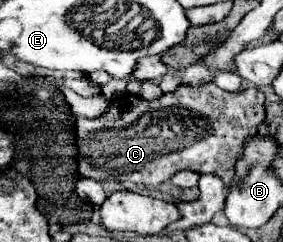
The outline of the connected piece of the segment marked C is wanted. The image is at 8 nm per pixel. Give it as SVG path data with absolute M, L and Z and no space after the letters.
M208 84L204 88L192 88L192 86L178 86L174 92L170 94L162 94L158 100L152 100L152 102L144 102L142 98L138 96L122 96L122 98L116 98L112 100L110 108L100 116L100 118L82 118L82 116L76 116L76 138L78 140L88 140L88 156L82 156L78 158L78 168L80 168L80 176L82 178L92 178L92 180L100 180L100 182L136 182L136 184L146 184L146 186L158 186L162 182L168 182L170 176L178 170L194 170L198 174L216 174L222 178L224 186L230 188L230 182L234 178L234 166L236 162L240 160L242 152L244 152L244 140L248 136L256 136L258 134L258 126L264 122L264 94L258 90L258 88L248 88L248 90L242 90L242 92L226 92L222 88L218 88L216 84Z

